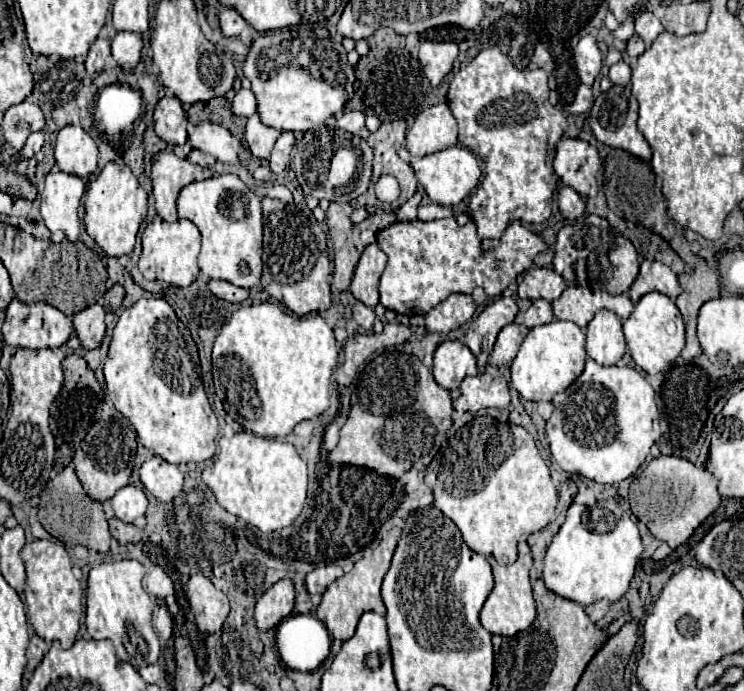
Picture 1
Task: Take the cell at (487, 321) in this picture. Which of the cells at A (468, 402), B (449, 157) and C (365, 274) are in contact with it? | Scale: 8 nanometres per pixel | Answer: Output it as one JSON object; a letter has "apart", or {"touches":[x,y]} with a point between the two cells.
{"A":{"touches":[484,369]},"B":"apart","C":"apart"}

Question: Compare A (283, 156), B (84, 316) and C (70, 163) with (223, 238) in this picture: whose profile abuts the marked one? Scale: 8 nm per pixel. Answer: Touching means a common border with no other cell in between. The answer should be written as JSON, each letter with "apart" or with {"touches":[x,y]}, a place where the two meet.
{"A":"apart","B":"apart","C":"apart"}

